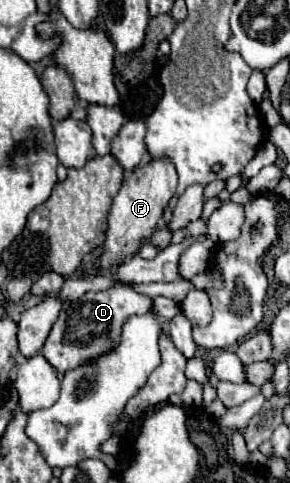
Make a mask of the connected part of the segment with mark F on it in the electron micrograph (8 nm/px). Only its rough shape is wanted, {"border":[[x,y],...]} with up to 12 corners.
{"border":[[171,158],[139,164],[109,212],[109,270],[157,230],[177,186]]}

